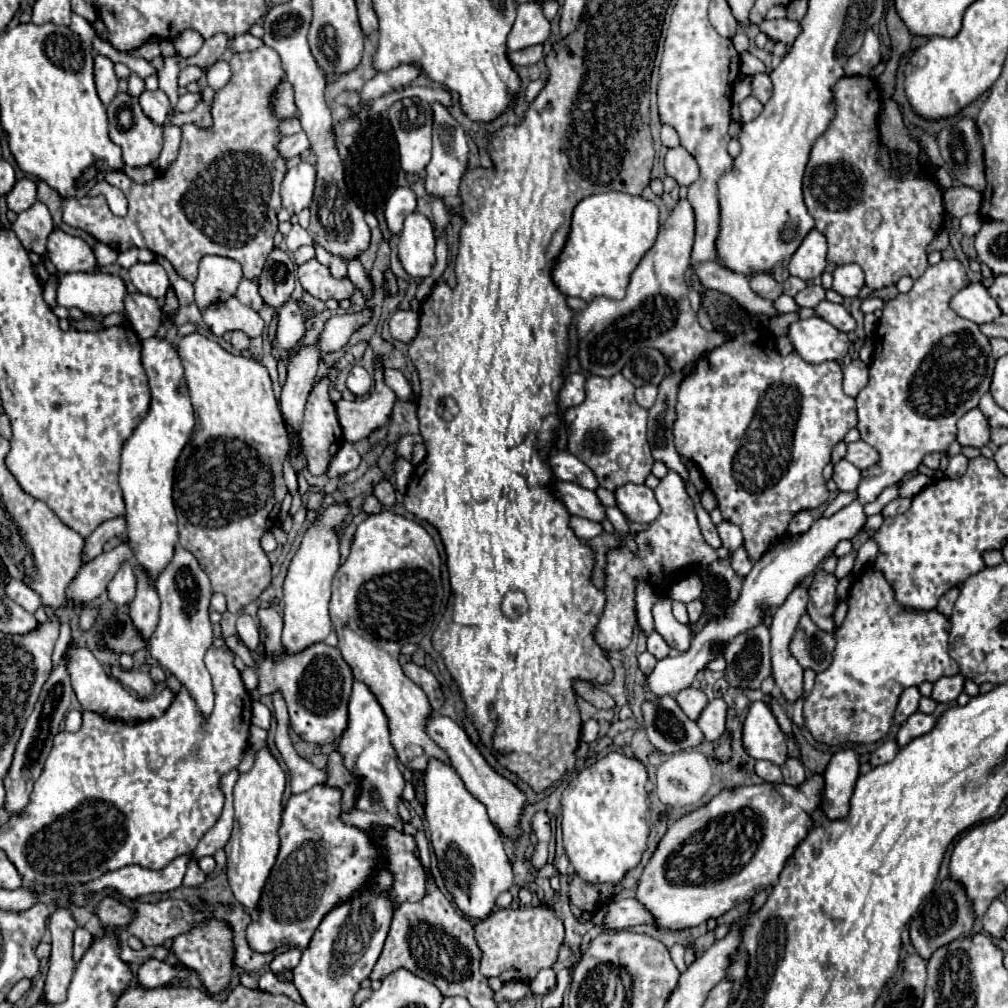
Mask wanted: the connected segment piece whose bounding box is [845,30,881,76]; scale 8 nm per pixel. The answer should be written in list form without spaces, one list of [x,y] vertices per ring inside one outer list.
[[[873,30],[865,32],[865,42],[861,46],[861,50],[851,56],[851,60],[847,62],[845,74],[847,76],[867,76],[869,70],[881,60],[881,48],[879,48],[879,38],[875,36]]]

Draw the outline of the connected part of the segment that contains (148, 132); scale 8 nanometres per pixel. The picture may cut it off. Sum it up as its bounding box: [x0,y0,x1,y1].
[107,92,163,166]

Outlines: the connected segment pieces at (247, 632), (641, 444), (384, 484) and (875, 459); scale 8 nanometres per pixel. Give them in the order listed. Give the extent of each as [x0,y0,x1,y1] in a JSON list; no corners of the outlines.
[[237,614,259,652],[565,372,655,490],[373,480,395,506],[845,440,879,470]]

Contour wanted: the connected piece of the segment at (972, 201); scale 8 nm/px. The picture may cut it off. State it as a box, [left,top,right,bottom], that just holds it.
[945,186,981,218]

